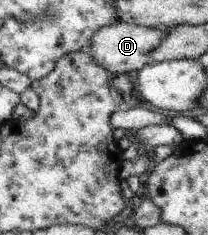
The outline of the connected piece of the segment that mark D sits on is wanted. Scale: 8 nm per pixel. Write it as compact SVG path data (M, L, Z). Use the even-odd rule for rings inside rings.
M120 22L100 30L96 33L87 49L92 54L97 64L104 66L104 69L111 71L114 75L124 72L138 72L149 63L149 55L154 51L167 36L163 27L139 26Z

